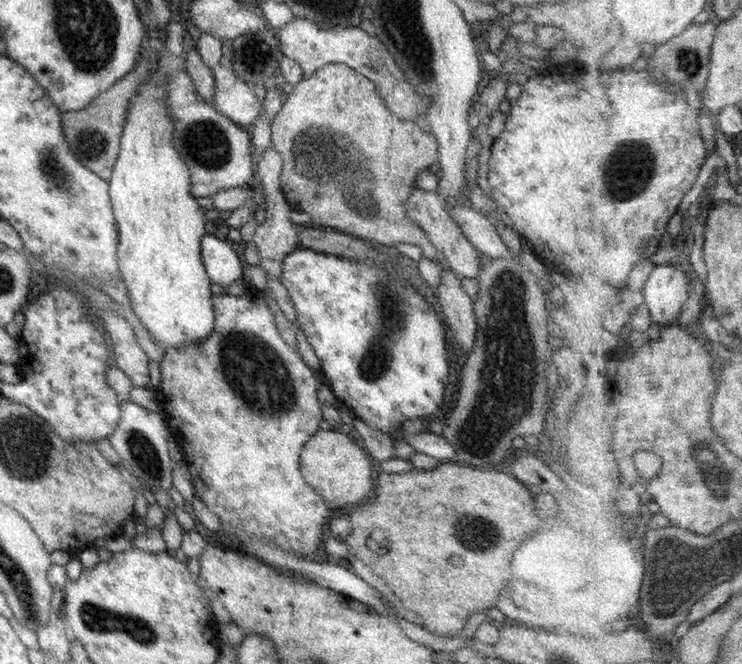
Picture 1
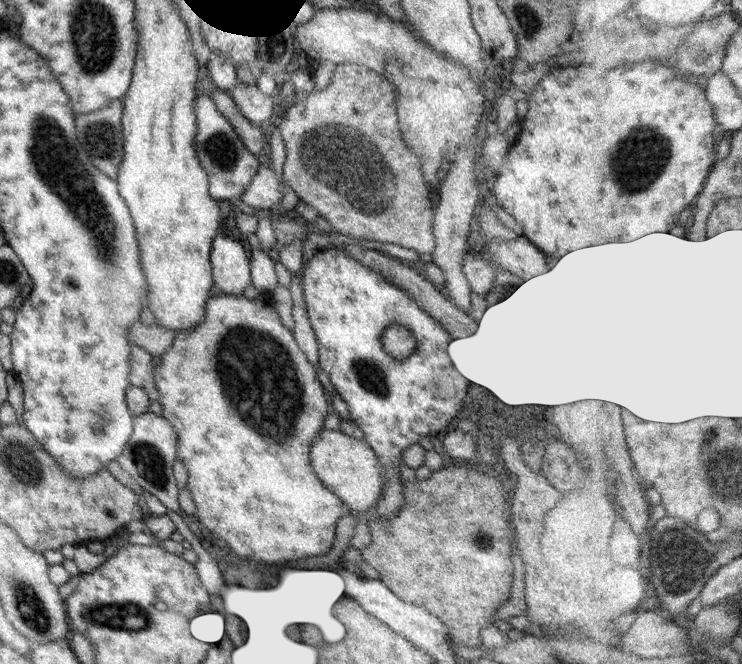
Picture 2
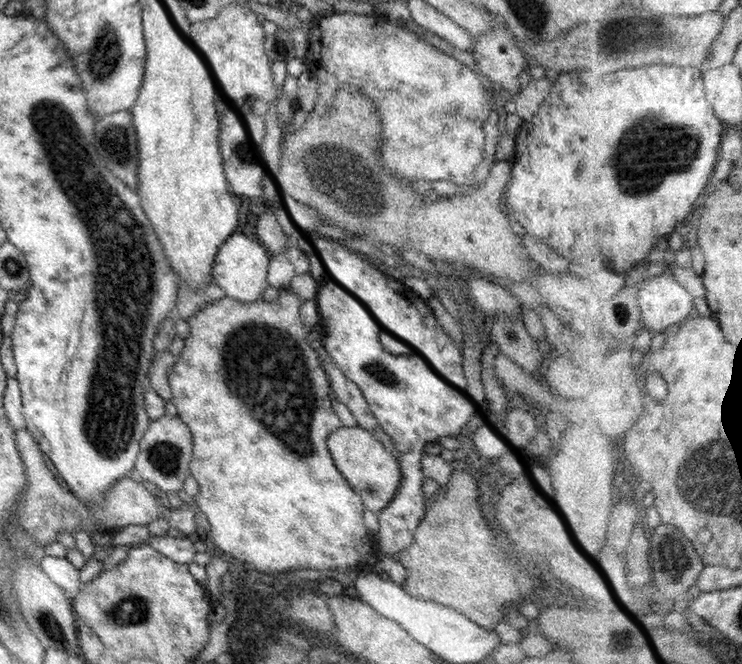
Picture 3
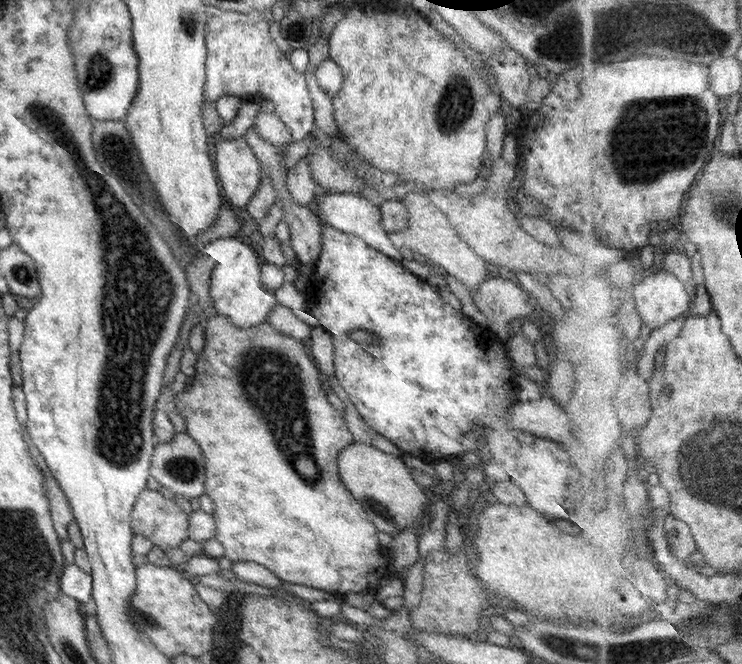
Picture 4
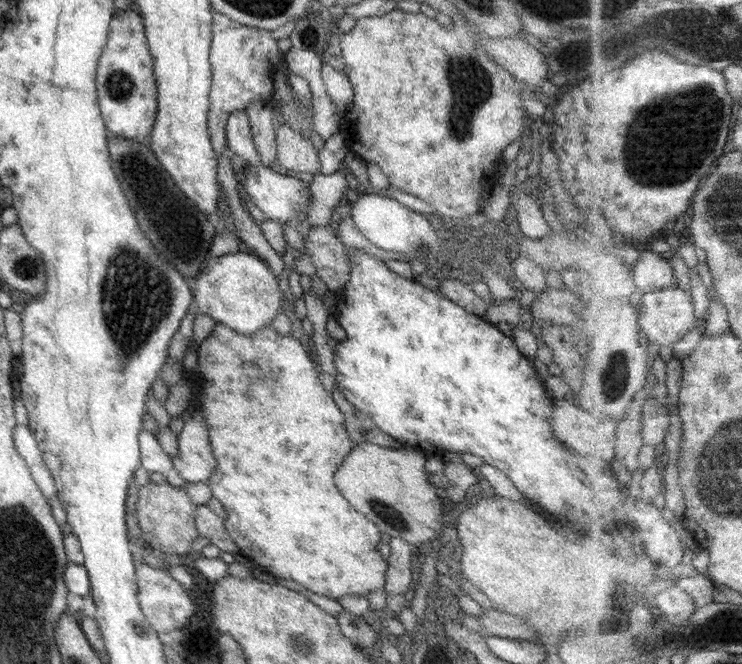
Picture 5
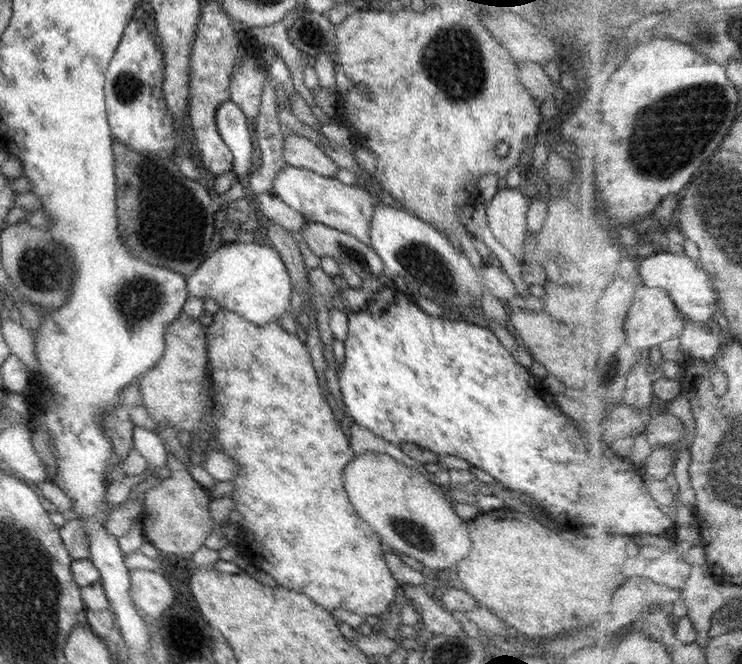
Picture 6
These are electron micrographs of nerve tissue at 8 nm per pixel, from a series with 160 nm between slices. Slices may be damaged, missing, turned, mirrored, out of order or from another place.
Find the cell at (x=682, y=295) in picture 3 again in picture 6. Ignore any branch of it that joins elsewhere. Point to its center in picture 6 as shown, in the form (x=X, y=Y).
(x=654, y=318)

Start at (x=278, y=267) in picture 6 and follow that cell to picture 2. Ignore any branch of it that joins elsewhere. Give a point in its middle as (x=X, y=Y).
(x=230, y=263)

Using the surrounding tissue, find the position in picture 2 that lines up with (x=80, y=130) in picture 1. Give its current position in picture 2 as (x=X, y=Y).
(x=81, y=126)

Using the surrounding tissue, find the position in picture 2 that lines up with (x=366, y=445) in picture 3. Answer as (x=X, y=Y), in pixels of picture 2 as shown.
(x=358, y=451)

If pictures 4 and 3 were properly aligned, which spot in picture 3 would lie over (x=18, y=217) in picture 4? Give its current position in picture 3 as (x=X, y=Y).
(x=12, y=208)

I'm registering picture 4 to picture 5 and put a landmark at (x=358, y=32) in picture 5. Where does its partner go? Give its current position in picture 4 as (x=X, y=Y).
(x=350, y=25)

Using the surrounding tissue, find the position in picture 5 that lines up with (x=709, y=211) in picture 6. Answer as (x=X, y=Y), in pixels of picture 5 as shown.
(x=718, y=216)

